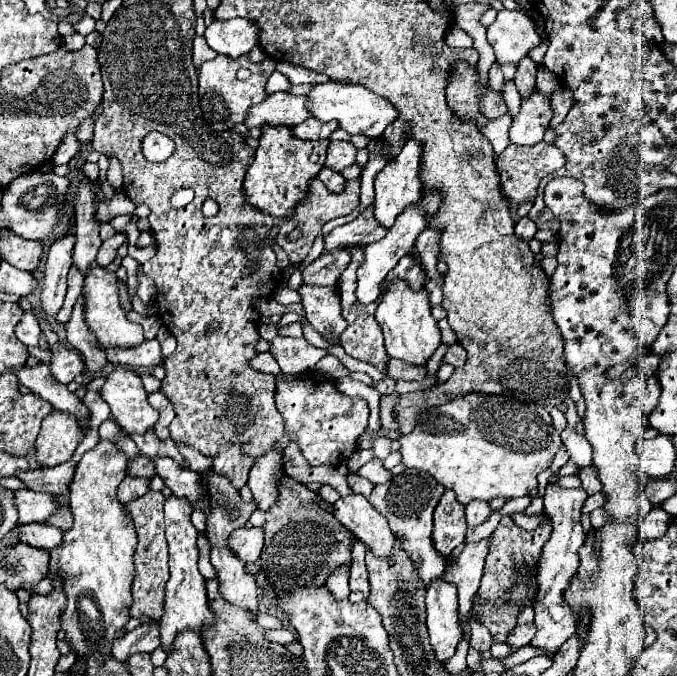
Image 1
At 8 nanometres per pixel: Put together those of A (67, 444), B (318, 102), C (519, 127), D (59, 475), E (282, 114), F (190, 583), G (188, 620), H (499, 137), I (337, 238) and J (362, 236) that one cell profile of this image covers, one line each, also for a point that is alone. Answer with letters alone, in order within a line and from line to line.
A
B
C
D
E
F G
H
I J

